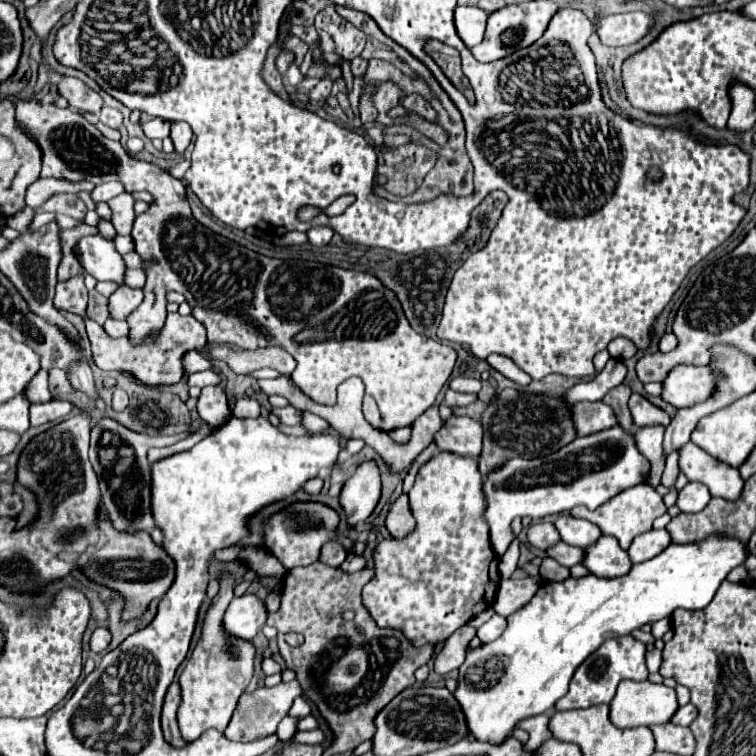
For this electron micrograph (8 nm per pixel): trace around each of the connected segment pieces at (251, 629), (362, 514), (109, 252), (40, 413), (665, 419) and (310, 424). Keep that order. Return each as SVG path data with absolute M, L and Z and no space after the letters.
M255 593L235 597L225 613L225 629L243 639L253 639L267 621L267 607Z
M373 459L363 461L357 471L345 481L339 501L351 525L365 521L377 507L381 497L381 471Z
M83 237L77 245L77 257L85 271L97 281L113 281L125 285L125 261L115 249L113 241L103 237Z
M53 400L47 403L39 403L39 405L31 405L31 425L41 425L59 417L65 417L67 413L71 413L73 404L66 400Z
M633 393L631 399L629 399L629 409L631 409L631 415L633 415L633 423L635 427L645 427L645 425L669 425L671 417L655 407L653 403L649 403L643 395L639 393Z
M303 413L303 425L307 431L319 431L319 433L325 433L331 429L331 425L325 419L321 419L313 413Z

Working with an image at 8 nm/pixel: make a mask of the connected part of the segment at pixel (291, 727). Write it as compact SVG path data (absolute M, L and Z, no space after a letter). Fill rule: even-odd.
M289 715L285 716L278 725L276 734L280 741L291 738L297 731L298 718L293 718Z

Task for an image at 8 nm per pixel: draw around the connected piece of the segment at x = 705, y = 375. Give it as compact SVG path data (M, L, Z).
M679 365L675 367L667 379L663 381L661 397L675 405L677 409L685 409L689 405L697 405L707 401L717 387L721 373L717 375L715 369L709 365L693 367L693 365Z

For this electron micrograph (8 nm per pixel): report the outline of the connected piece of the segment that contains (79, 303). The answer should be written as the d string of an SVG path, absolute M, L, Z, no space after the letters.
M75 275L69 281L57 283L55 307L63 311L71 311L77 315L85 315L88 305L88 290L83 285L83 275Z

